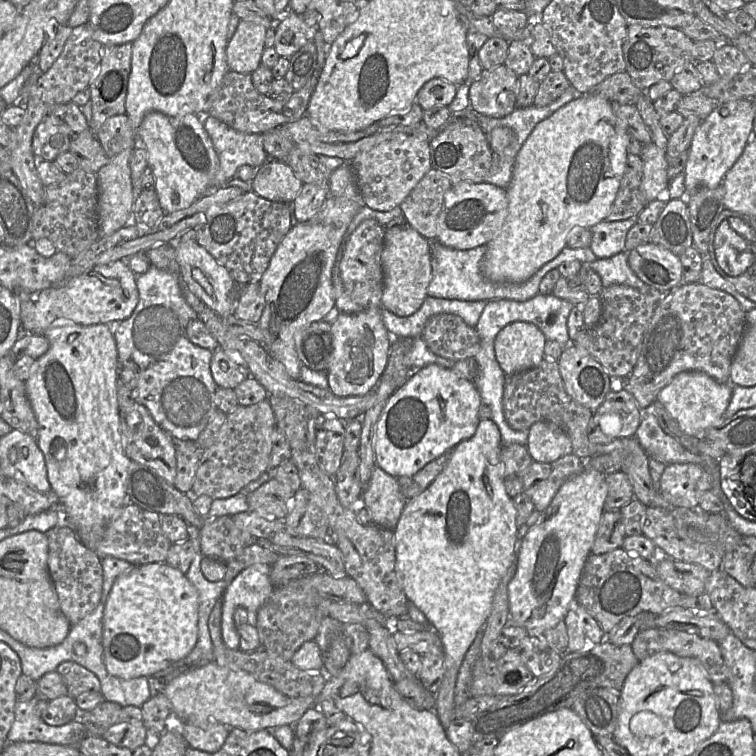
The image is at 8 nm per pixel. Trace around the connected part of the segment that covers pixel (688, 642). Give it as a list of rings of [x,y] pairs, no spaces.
[[[641,629],[631,643],[633,653],[641,661],[658,652],[671,652],[679,657],[688,657],[698,660],[713,683],[727,683],[729,668],[722,656],[718,643],[714,640],[700,637],[696,634],[676,629]]]

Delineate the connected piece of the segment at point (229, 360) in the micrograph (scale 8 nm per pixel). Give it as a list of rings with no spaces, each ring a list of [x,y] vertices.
[[[220,347],[213,351],[210,369],[215,383],[220,388],[234,389],[251,376],[249,369],[238,354]]]

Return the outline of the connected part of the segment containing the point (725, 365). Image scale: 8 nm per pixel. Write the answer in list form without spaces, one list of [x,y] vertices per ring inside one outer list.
[[[701,282],[680,284],[666,293],[655,307],[643,335],[637,362],[627,376],[626,389],[641,410],[650,410],[657,394],[681,372],[697,371],[719,383],[730,383],[730,366],[746,327],[746,312],[729,293]]]

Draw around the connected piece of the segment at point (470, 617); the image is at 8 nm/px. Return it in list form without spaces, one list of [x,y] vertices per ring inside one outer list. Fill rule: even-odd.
[[[480,419],[475,434],[467,440],[460,442],[451,451],[451,457],[443,471],[434,479],[434,481],[418,496],[408,499],[396,527],[393,529],[393,538],[395,546],[396,573],[401,584],[402,590],[408,601],[413,603],[426,616],[429,625],[439,635],[444,652],[444,677],[441,686],[435,696],[436,706],[434,712],[444,729],[447,729],[454,720],[454,691],[458,672],[467,650],[474,641],[479,629],[487,622],[492,611],[492,603],[495,592],[510,568],[515,563],[514,548],[518,539],[518,526],[516,522],[517,511],[511,498],[504,486],[503,464],[501,462],[501,449],[503,447],[501,433],[497,424],[492,419]]]

